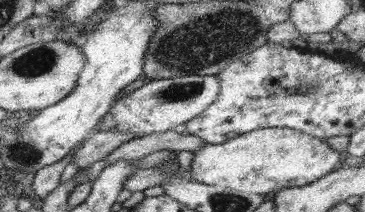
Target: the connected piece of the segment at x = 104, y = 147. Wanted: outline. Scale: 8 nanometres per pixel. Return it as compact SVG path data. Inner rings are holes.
M97 131L92 139L88 139L83 147L74 152L72 162L79 170L88 168L97 161L106 158L112 151L116 151L122 143L142 136L138 134L124 134L121 131Z

